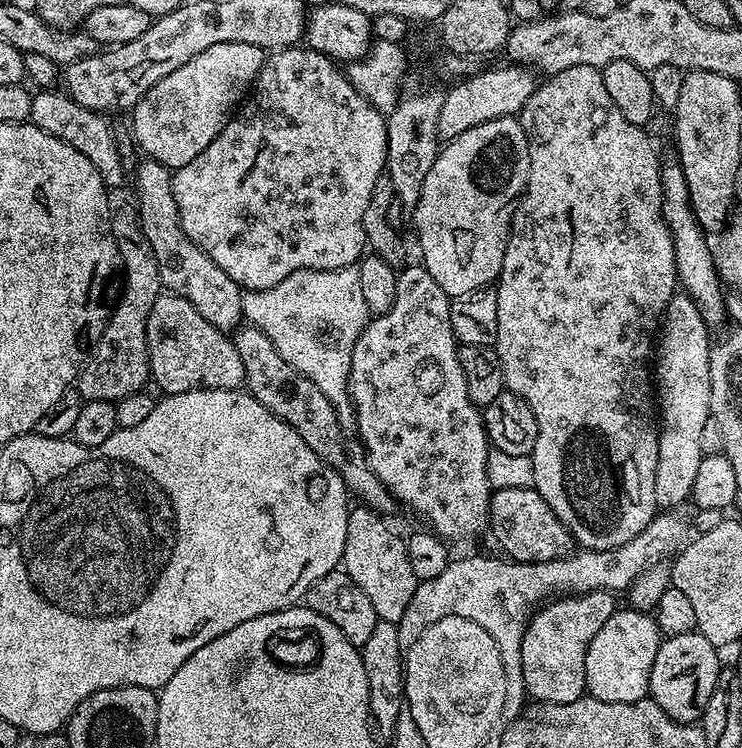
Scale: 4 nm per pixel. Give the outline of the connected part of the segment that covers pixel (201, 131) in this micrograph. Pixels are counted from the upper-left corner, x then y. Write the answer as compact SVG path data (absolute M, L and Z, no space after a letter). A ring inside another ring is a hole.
M218 42L218 46L209 46L202 54L194 54L190 62L178 66L178 70L166 74L158 86L150 86L136 107L131 109L132 124L130 131L134 143L147 159L156 160L162 166L173 170L186 166L186 162L194 162L214 138L218 138L221 130L228 125L234 109L247 97L262 70L266 59L265 49L250 46L246 42Z

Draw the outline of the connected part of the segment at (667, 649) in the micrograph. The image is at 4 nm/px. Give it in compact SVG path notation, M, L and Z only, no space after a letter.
M698 631L661 639L650 670L648 696L679 724L697 723L703 717L706 702L710 702L710 694L714 694L722 667L720 656L718 649Z

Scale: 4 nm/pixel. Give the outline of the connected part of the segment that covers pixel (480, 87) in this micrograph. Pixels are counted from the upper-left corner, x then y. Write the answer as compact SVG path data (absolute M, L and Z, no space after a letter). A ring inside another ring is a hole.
M523 66L508 68L488 68L477 70L470 76L455 81L452 89L444 92L442 111L438 114L438 134L441 141L447 142L466 134L473 126L482 126L494 118L516 116L524 109L530 94L534 94L538 80L529 69Z

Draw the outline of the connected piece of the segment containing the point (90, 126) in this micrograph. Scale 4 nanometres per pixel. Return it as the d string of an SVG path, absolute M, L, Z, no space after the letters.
M40 90L32 97L28 120L46 130L46 134L54 134L54 138L62 138L62 142L74 146L78 154L86 154L86 158L94 162L94 170L98 170L105 188L115 190L123 182L126 161L118 154L113 125L108 125L101 113L78 106L78 102L71 100L63 90Z

